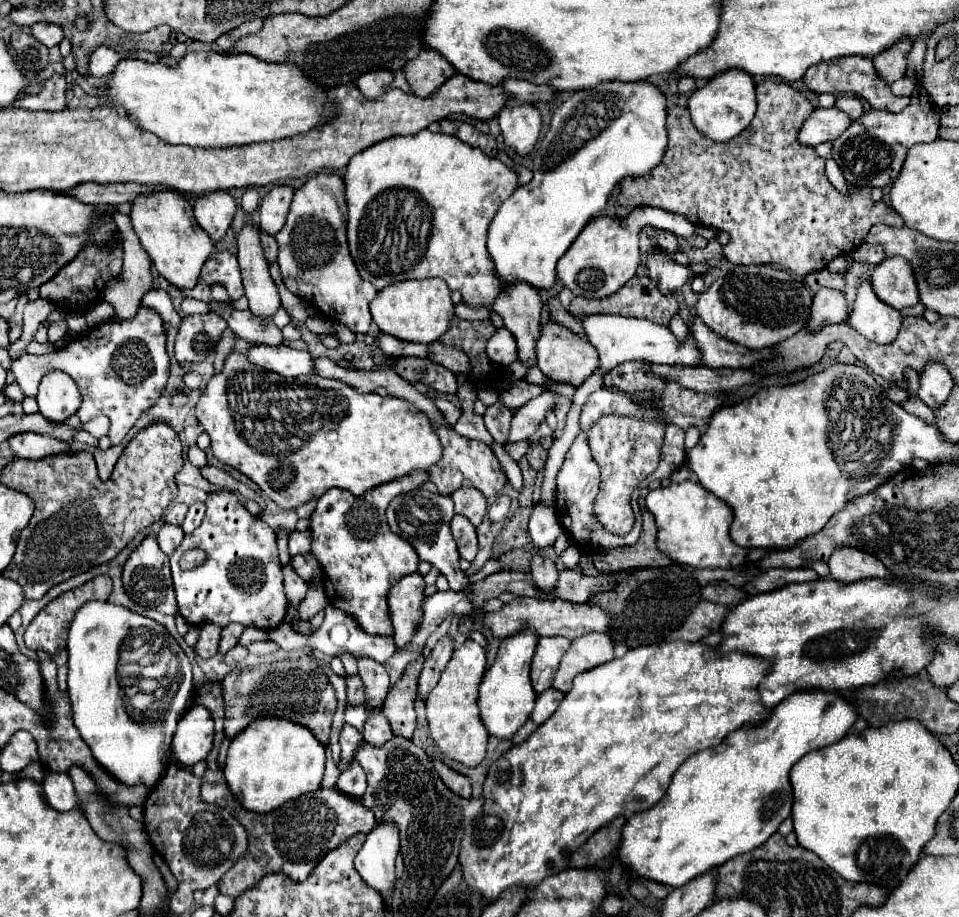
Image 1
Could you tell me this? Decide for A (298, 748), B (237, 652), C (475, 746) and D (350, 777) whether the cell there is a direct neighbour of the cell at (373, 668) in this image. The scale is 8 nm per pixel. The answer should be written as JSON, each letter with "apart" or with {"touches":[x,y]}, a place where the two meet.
{"A":"apart","B":"apart","C":"apart","D":"apart"}

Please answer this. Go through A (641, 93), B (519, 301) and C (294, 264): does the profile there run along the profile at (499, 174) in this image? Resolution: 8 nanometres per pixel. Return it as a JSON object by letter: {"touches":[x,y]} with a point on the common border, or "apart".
{"A":{"touches":[488,235]},"B":{"touches":[496,297]},"C":{"touches":[348,243]}}

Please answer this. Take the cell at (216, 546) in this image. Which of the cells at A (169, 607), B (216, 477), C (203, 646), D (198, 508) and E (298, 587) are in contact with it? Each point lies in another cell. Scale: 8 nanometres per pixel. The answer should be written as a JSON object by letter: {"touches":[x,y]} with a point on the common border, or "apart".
{"A":{"touches":[172,585]},"B":{"touches":[226,489]},"C":{"touches":[213,624]},"D":{"touches":[201,520]},"E":{"touches":[284,588]}}

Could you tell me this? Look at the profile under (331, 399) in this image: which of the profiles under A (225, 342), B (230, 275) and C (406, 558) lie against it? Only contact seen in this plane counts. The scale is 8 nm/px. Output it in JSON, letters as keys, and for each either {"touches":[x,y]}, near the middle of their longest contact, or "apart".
{"A":{"touches":[223,363]},"B":"apart","C":{"touches":[371,488]}}

